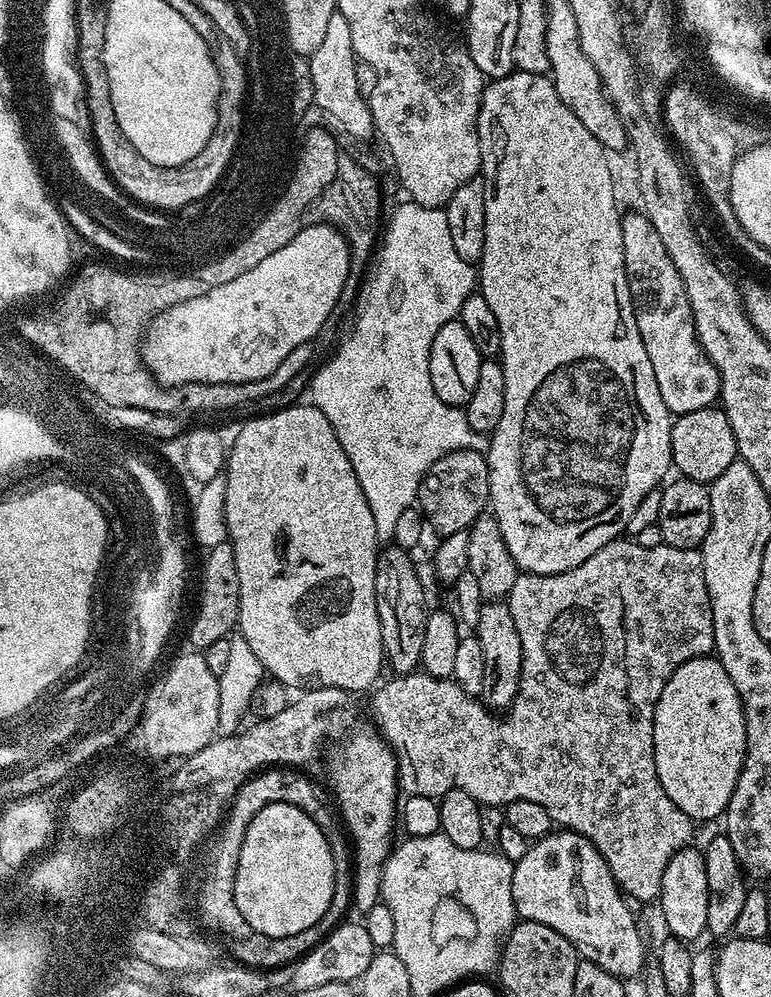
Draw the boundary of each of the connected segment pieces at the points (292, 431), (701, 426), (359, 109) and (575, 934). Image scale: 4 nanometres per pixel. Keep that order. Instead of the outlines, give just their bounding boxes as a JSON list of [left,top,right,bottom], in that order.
[[224,402,386,694],[670,406,738,484],[306,12,373,140],[512,830,644,978]]

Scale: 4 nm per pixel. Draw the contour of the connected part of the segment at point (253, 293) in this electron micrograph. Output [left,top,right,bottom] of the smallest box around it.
[140,222,352,389]

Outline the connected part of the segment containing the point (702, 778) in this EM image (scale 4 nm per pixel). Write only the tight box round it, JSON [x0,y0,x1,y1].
[654,654,747,822]

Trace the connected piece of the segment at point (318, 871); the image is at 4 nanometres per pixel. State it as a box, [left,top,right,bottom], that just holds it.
[233,802,336,938]

